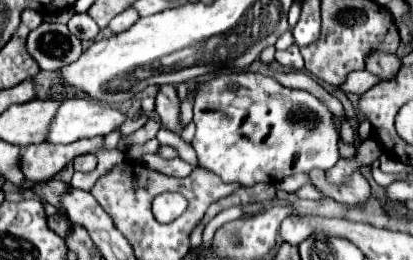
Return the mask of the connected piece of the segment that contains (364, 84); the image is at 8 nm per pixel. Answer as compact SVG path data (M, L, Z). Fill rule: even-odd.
M353 71L353 75L349 75L349 79L345 81L345 85L341 85L339 89L345 91L345 93L363 95L375 83L379 83L379 79L375 75L371 75L369 71Z

